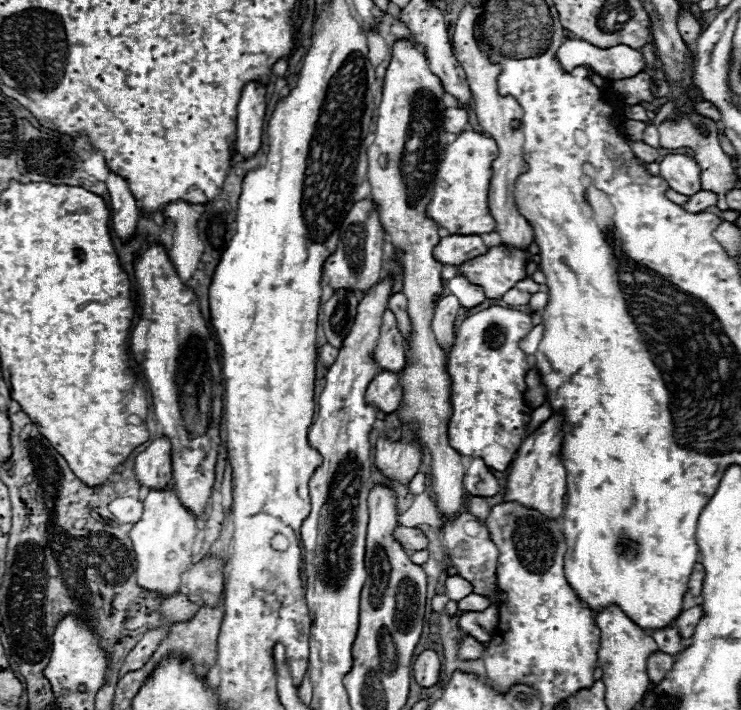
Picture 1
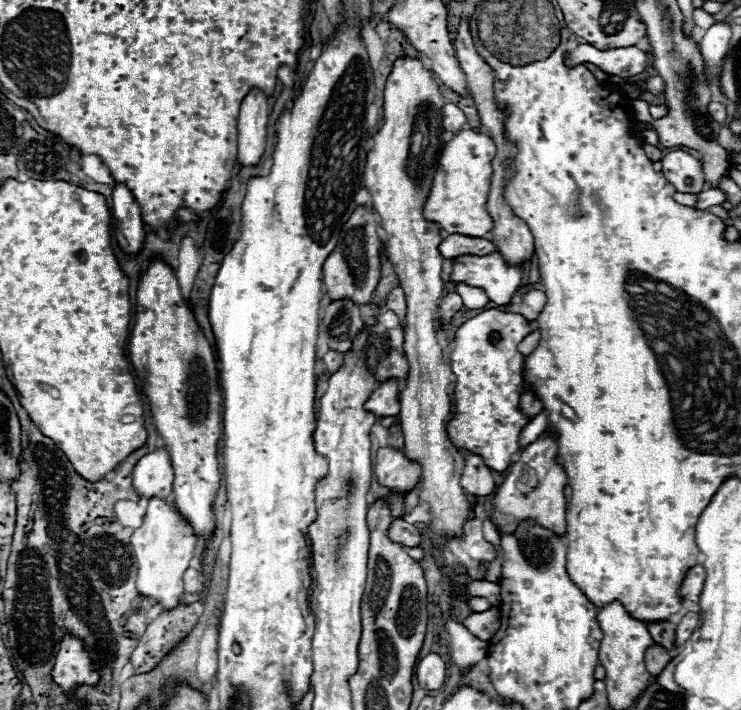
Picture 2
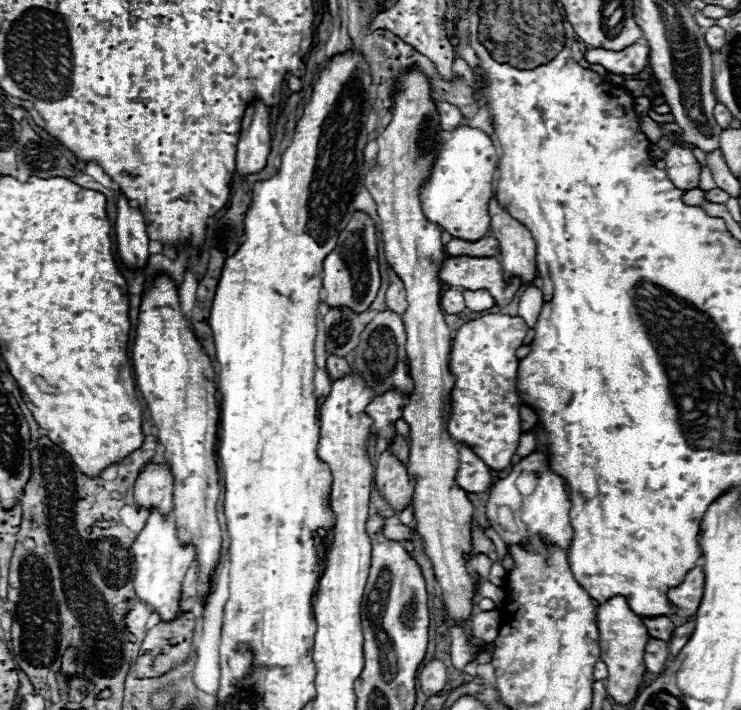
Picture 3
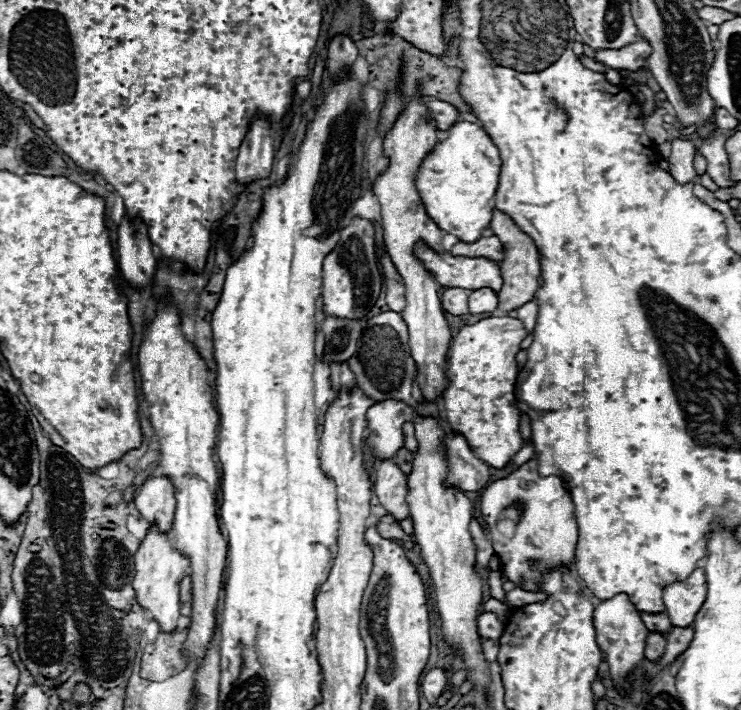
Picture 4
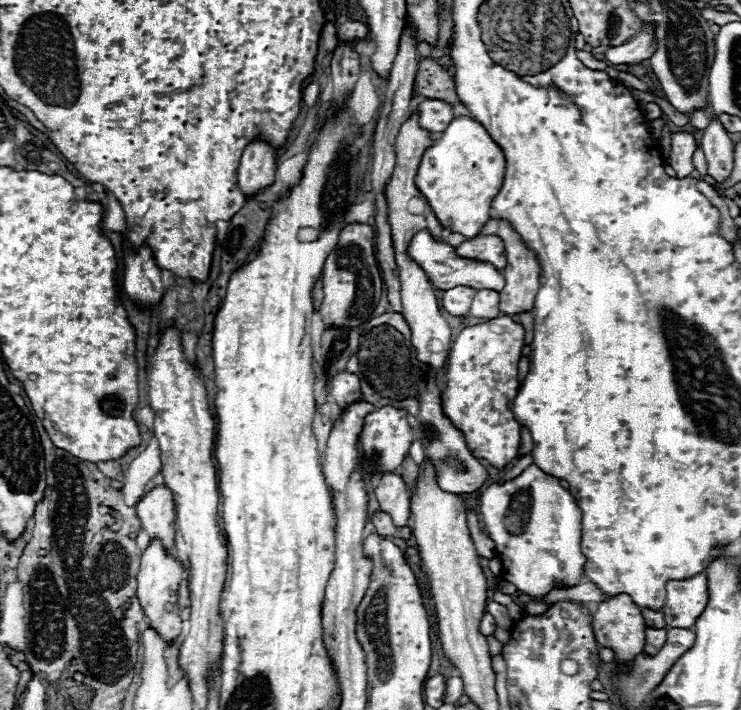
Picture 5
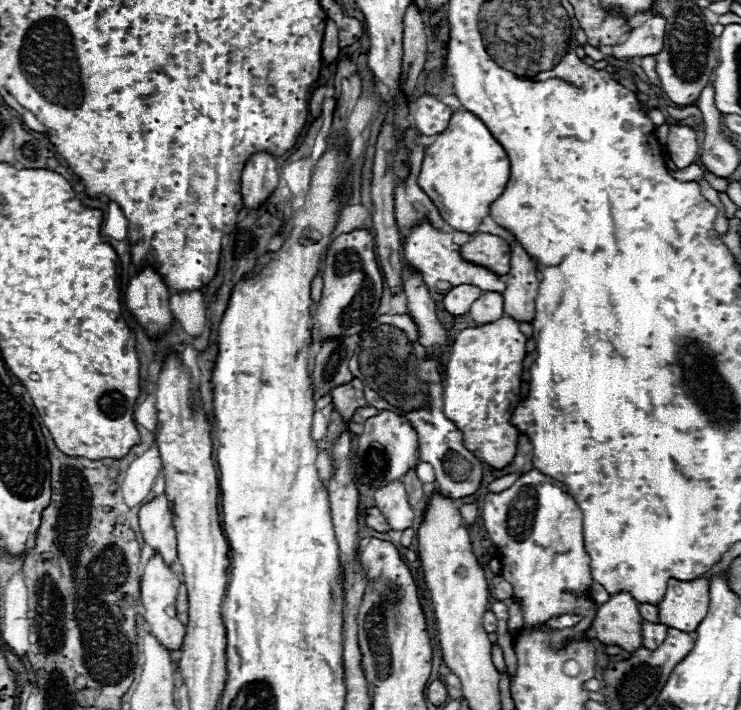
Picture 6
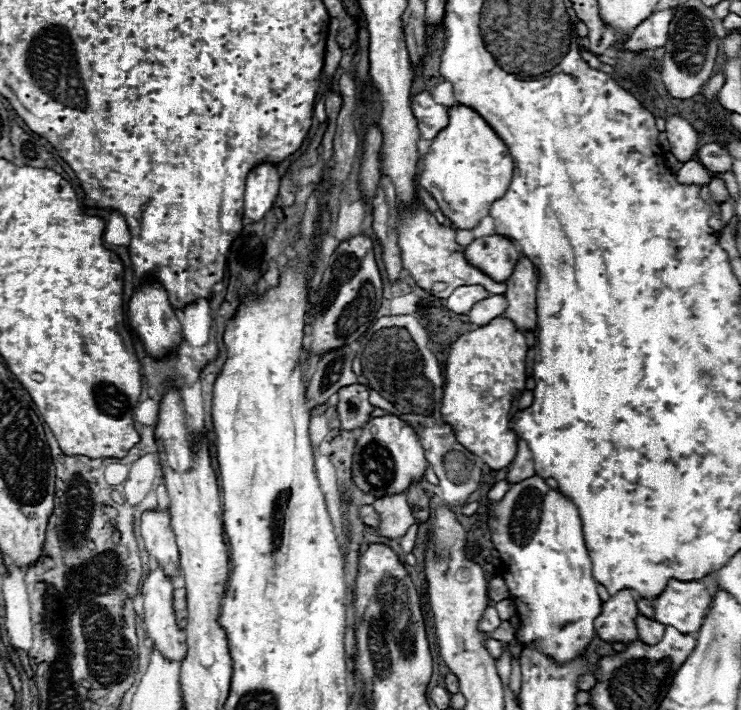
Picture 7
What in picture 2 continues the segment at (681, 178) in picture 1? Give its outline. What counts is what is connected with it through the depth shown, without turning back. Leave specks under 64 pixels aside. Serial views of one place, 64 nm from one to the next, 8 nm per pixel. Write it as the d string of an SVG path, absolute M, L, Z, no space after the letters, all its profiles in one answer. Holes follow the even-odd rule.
M672 150L662 158L662 172L678 192L698 194L704 190L702 164L684 150Z

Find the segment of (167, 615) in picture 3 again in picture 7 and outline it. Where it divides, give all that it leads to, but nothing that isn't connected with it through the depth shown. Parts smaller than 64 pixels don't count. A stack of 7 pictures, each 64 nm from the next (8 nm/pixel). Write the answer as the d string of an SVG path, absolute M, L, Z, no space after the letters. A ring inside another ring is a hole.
M160 566L150 572L150 576L146 578L144 586L142 586L142 596L144 596L144 628L148 638L154 642L154 648L168 660L176 660L182 662L186 658L186 634L184 630L178 628L176 624L176 616L174 616L174 606L172 606L172 596L174 596L174 588L172 582L164 576L164 572L160 570Z

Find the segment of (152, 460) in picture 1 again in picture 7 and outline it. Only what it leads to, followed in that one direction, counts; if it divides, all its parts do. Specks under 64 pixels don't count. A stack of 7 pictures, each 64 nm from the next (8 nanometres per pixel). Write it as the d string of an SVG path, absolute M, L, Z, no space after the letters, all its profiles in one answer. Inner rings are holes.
M162 510L144 512L140 522L140 532L142 532L146 552L156 560L156 564L160 564L164 574L170 580L178 578L180 556L178 556L174 532L170 526L170 516Z

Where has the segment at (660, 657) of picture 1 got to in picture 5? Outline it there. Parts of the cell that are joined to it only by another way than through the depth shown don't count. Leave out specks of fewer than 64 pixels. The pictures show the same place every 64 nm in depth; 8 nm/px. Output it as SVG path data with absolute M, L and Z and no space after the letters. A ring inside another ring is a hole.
M646 628L646 646L644 652L654 656L666 642L666 628Z

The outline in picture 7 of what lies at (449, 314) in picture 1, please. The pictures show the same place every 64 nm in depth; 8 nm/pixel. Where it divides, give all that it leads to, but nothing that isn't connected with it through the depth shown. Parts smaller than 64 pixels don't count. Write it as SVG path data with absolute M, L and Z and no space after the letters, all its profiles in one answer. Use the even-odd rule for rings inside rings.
M460 286L446 298L446 306L456 314L466 314L472 304L476 304L476 300L484 300L484 296L490 296L490 292L482 286Z

